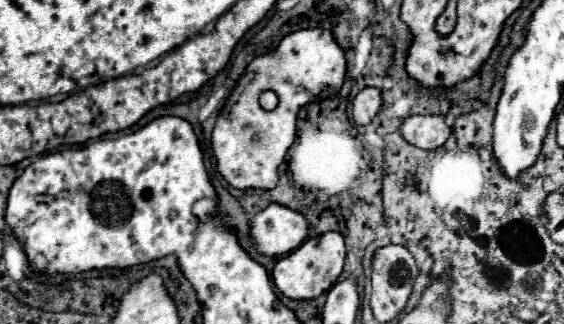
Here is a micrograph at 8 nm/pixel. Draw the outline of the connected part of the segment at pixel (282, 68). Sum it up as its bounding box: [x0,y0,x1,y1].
[212,28,346,190]

